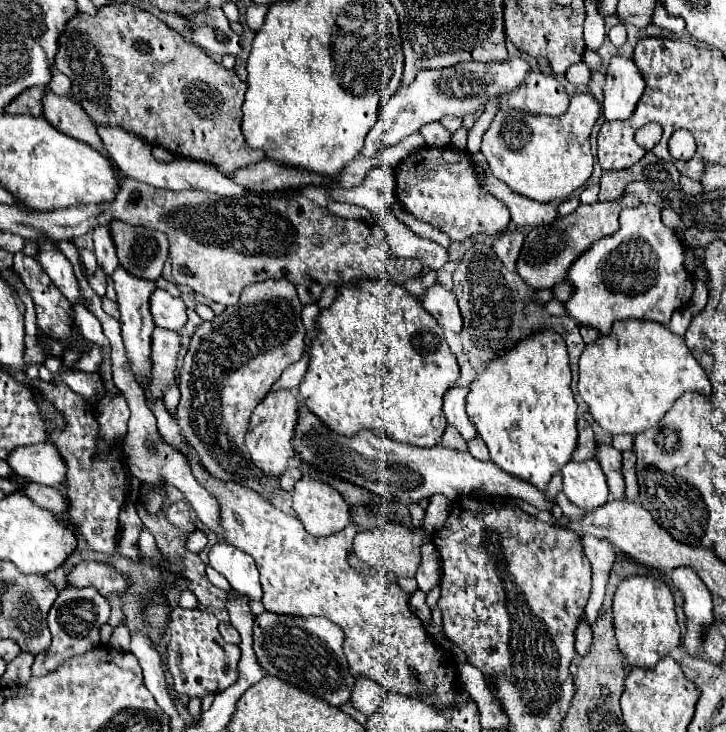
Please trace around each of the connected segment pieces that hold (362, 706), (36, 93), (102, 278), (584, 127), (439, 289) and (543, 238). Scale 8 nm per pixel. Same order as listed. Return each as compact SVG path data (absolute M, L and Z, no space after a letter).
M356 677L356 685L352 689L352 705L364 713L364 715L374 715L382 707L384 701L384 687L378 685L372 679Z
M30 87L26 91L20 93L20 97L16 97L4 111L14 115L14 113L30 113L30 115L42 115L42 93L46 89L44 87Z
M98 266L97 271L93 275L93 278L87 278L90 286L100 297L104 297L106 293L106 285L108 285L108 275L102 273L102 269Z
M576 95L570 109L560 117L532 115L532 113L524 113L524 111L512 111L508 115L508 107L502 101L498 115L494 117L490 129L484 133L480 151L484 153L494 177L504 181L512 191L516 191L524 197L530 197L534 201L540 201L540 203L566 201L572 195L572 191L580 189L592 175L594 157L590 151L590 131L596 123L598 115L600 115L600 105L590 95Z
M436 283L430 289L424 289L420 303L424 305L426 311L430 311L442 329L460 333L462 329L462 317L460 317L460 309L456 305L456 297L450 289L446 289L444 285Z
M624 195L618 201L596 201L592 205L584 205L580 203L580 207L566 215L560 221L554 221L552 225L544 225L544 227L534 227L526 239L524 239L524 247L520 251L518 263L516 263L516 271L518 275L526 281L526 285L530 285L532 289L550 289L556 283L562 283L566 277L566 271L570 269L570 265L598 239L602 239L604 235L610 235L614 231L618 231L618 215L624 207L638 207L640 201L634 195Z

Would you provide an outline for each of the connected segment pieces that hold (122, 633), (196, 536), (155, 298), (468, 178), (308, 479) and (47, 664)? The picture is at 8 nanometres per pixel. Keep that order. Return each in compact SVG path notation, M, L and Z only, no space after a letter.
M123 621L114 629L109 645L118 651L130 652L130 633Z
M192 533L190 541L186 543L186 547L188 547L190 551L194 551L194 553L206 549L206 545L208 545L208 537L206 537L206 533Z
M156 289L150 297L150 311L154 317L154 323L164 329L182 329L188 321L186 317L186 305L180 297L172 297L168 291Z
M448 145L448 147L422 147L422 149L414 151L410 157L406 157L404 161L400 161L394 175L396 175L398 203L406 211L410 211L414 217L444 231L450 237L450 241L468 241L478 235L492 237L492 235L500 235L508 229L510 211L506 209L506 205L502 205L502 201L498 201L494 195L486 193L478 185L478 173L474 173L474 163L470 161L468 151L456 151L452 145Z
M304 473L302 479L296 481L292 497L298 519L314 537L332 535L350 525L350 509L346 501L322 479Z
M66 587L64 591L60 591L58 599L54 601L54 605L48 613L52 645L48 651L44 651L42 655L38 655L34 659L32 675L34 677L46 675L52 669L56 669L58 663L68 661L68 657L82 655L82 653L94 649L94 645L100 645L100 627L108 621L108 617L110 617L110 605L108 605L106 597L102 597L94 587L84 587L84 589Z

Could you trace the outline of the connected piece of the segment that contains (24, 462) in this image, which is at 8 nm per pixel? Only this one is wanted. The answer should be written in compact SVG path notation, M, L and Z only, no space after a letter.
M40 443L14 449L8 459L12 471L38 485L56 487L64 481L66 467L52 443Z

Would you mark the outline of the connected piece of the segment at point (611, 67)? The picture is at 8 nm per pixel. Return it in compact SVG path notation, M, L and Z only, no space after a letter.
M614 55L606 69L602 111L606 121L628 119L644 93L644 77L632 59Z

